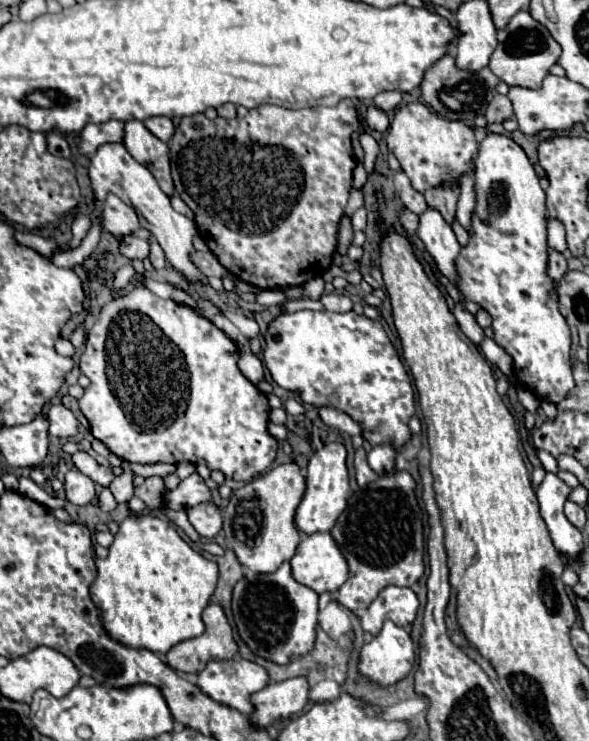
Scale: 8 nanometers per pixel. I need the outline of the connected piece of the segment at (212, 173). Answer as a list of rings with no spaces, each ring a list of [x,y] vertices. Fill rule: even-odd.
[[[351,99],[339,101],[335,107],[309,107],[303,111],[291,111],[283,107],[271,107],[271,105],[261,105],[255,109],[245,109],[239,107],[239,115],[233,121],[215,119],[215,129],[211,127],[211,119],[205,115],[193,115],[193,117],[183,117],[179,127],[175,129],[175,135],[169,139],[169,149],[171,149],[171,175],[175,183],[175,193],[189,205],[189,209],[195,213],[195,223],[199,229],[199,235],[203,241],[209,245],[211,253],[217,257],[217,261],[229,271],[235,273],[233,277],[257,287],[257,289],[287,289],[293,285],[305,285],[307,281],[321,277],[329,267],[331,259],[337,251],[337,229],[339,229],[339,219],[343,217],[343,209],[349,199],[351,183],[353,183],[353,169],[357,165],[351,149],[351,133],[359,131],[359,115],[355,109],[355,103]],[[199,121],[203,127],[195,129],[193,123]]]

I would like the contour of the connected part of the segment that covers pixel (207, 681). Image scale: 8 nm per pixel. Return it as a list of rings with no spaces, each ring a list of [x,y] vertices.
[[[235,659],[211,661],[199,673],[199,681],[197,681],[197,685],[203,689],[203,693],[207,693],[211,699],[215,699],[215,701],[219,701],[227,707],[233,707],[233,709],[241,711],[245,717],[249,717],[253,713],[253,703],[249,701],[249,697],[253,693],[261,691],[267,683],[269,683],[267,669],[253,663],[253,661],[247,661],[247,659],[241,659],[241,661],[235,661]]]

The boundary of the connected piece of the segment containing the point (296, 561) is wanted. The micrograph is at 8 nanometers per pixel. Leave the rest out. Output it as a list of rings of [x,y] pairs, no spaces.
[[[331,533],[305,535],[291,559],[293,577],[315,593],[335,593],[347,581],[347,561]]]

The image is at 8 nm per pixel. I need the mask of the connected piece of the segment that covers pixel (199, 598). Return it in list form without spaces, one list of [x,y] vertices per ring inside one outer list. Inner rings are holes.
[[[131,515],[121,521],[119,531],[109,547],[105,559],[95,559],[97,577],[89,589],[91,601],[101,611],[101,625],[111,639],[125,647],[147,649],[153,653],[167,653],[173,645],[199,637],[205,631],[201,621],[203,609],[215,591],[219,567],[215,561],[205,559],[189,543],[185,543],[175,527],[153,515]]]

